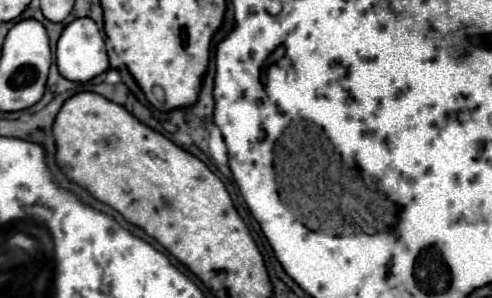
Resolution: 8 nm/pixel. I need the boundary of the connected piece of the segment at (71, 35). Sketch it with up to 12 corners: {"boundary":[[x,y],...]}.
{"boundary":[[74,19],[56,45],[66,79],[108,69],[104,37],[92,19]]}

